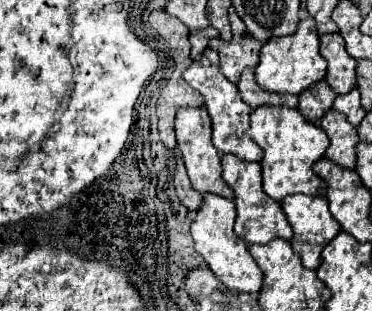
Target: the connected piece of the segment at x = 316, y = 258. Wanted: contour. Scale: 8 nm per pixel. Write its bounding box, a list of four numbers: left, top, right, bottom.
[280,195,340,269]

